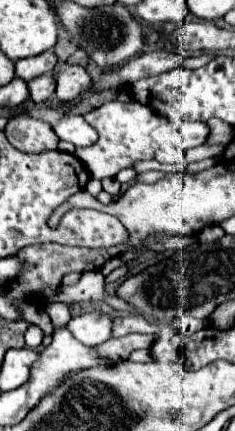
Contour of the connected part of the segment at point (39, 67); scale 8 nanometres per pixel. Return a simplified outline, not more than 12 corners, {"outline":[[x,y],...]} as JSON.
{"outline":[[54,50],[16,62],[16,76],[32,80],[50,74],[56,64]]}

